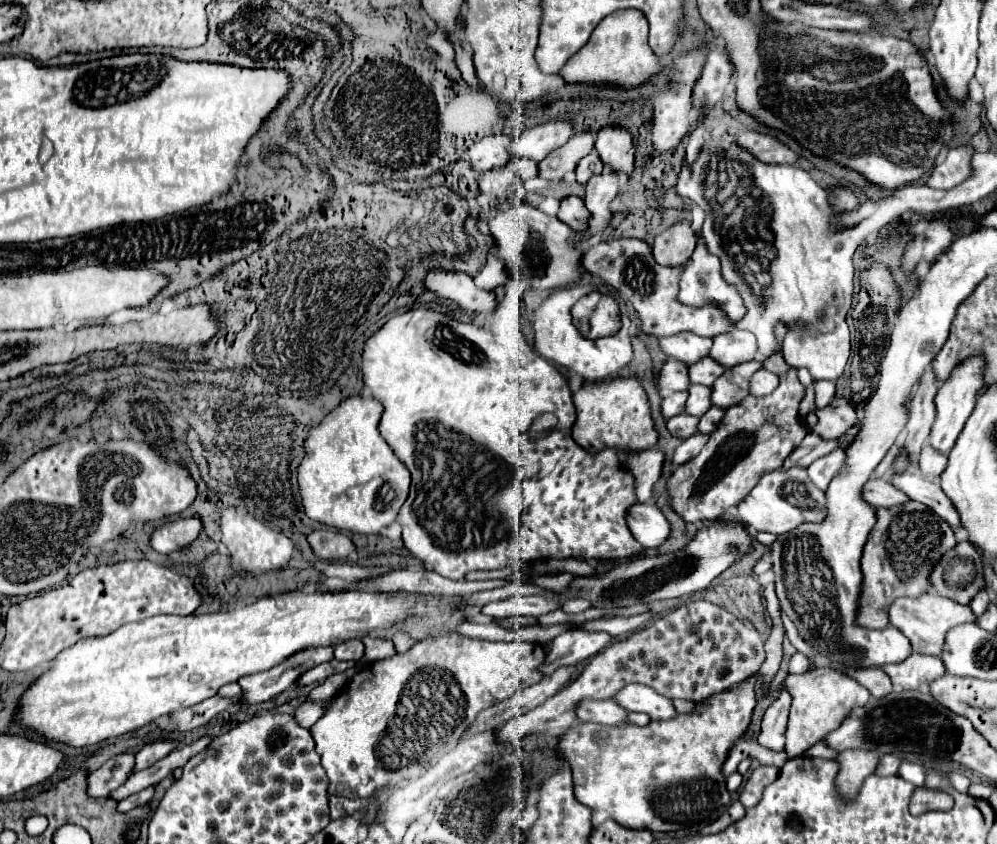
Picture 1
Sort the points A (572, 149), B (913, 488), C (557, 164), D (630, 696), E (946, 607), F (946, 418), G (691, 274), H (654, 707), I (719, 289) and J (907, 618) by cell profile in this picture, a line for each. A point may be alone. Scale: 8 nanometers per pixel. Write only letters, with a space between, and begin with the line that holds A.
A C
B
D H
E J
F
G I

